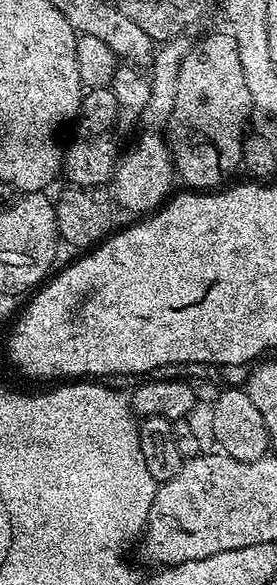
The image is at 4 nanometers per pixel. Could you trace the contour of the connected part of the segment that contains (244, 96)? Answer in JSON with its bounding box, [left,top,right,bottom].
[168,31,252,190]

